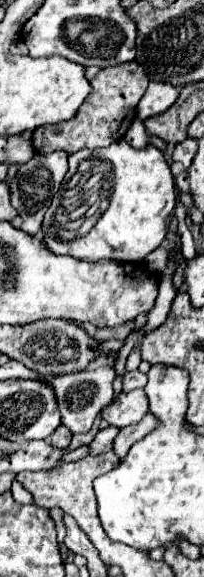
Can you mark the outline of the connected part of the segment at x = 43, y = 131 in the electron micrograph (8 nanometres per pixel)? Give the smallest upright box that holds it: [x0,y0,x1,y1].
[32,64,148,154]

